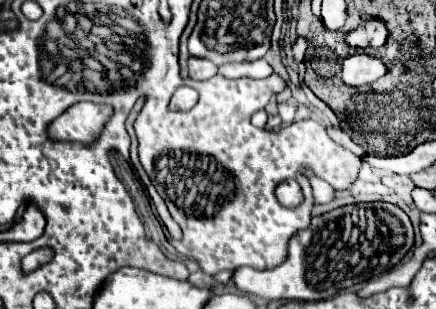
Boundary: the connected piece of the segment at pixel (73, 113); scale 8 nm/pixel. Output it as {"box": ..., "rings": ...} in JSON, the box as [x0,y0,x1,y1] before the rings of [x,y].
{"box":[49,103,113,143],"rings":[[[77,103],[69,107],[53,125],[49,125],[49,135],[59,141],[93,143],[109,121],[111,113],[113,109],[107,105]]]}

